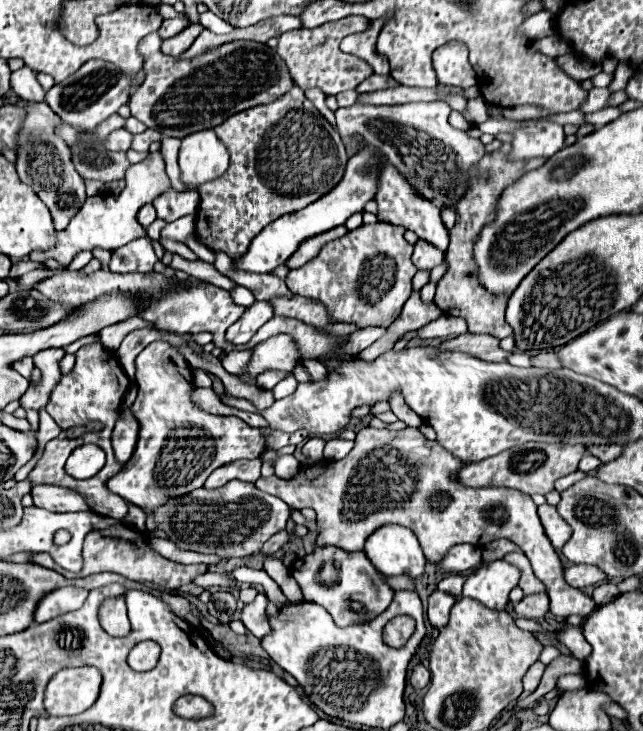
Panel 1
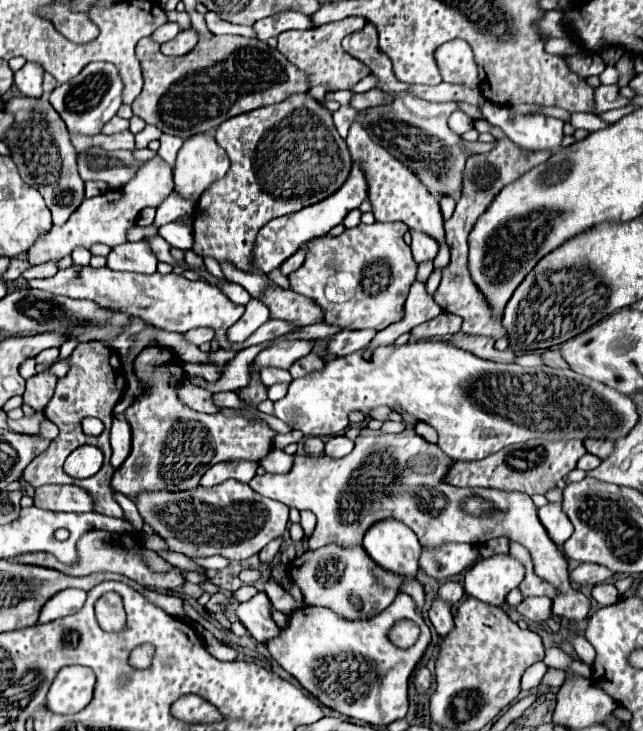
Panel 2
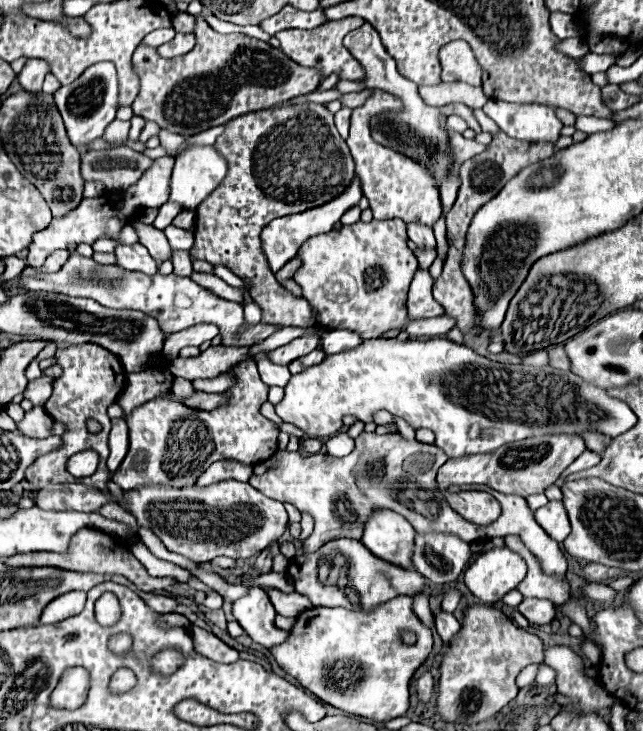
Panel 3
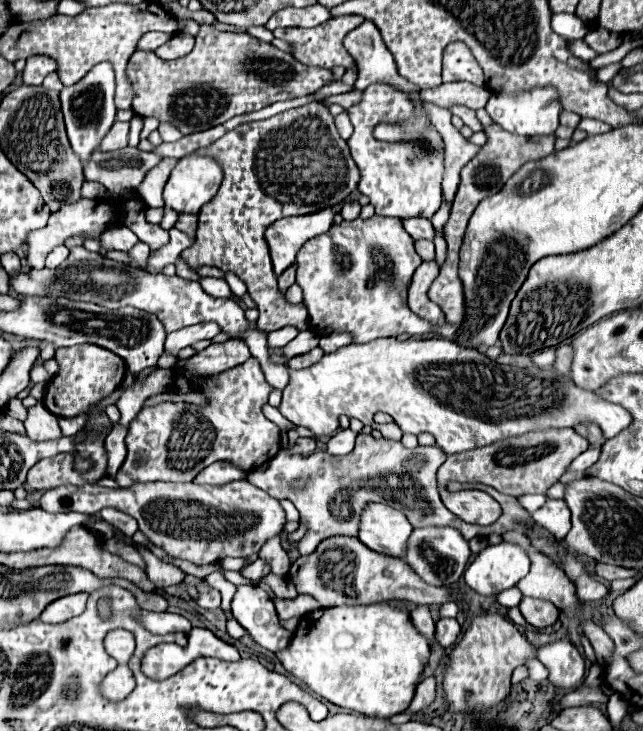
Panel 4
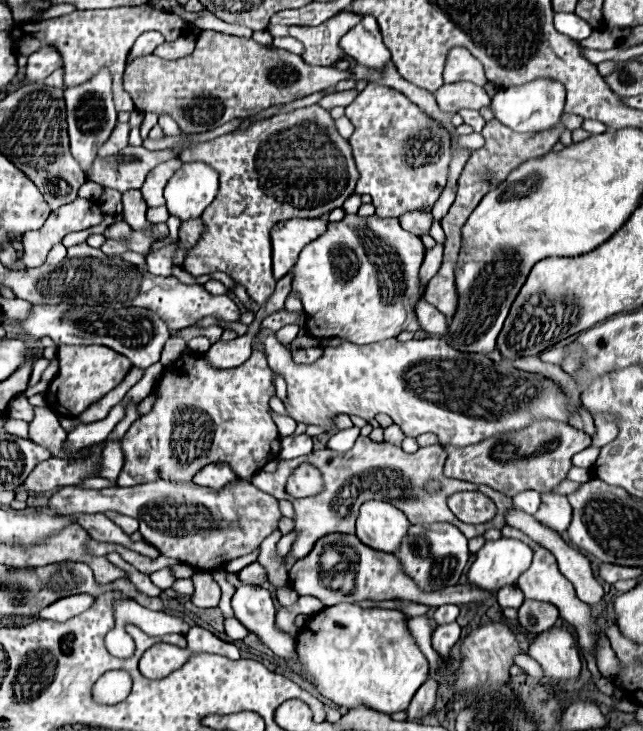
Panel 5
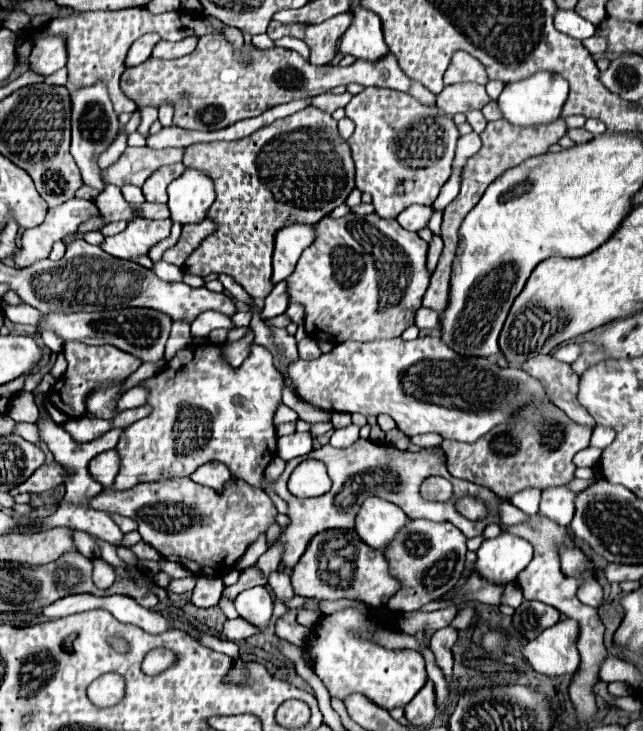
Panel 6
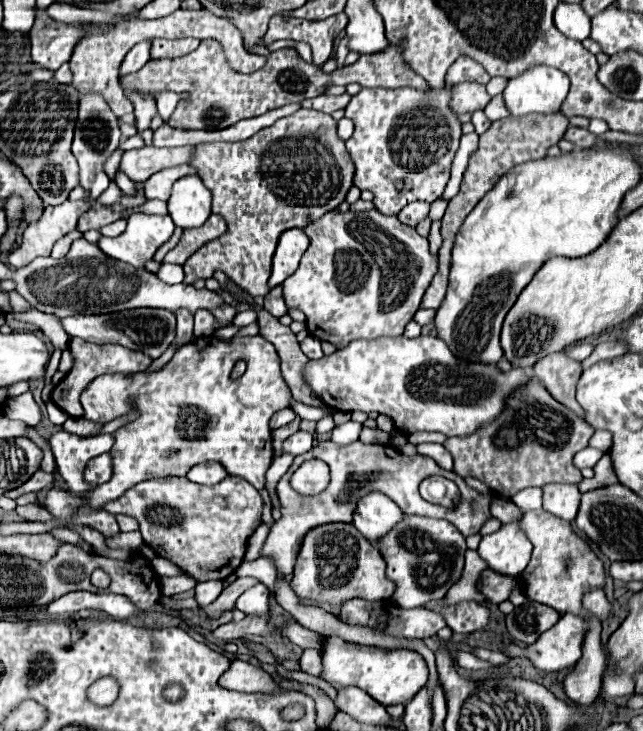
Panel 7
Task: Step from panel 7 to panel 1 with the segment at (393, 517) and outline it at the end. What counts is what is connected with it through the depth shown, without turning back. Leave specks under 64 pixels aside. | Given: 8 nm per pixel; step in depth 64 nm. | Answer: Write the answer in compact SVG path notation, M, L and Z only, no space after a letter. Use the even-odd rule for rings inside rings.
M386 524L376 528L366 538L364 552L384 576L418 578L424 574L426 560L418 538L410 528L400 524Z

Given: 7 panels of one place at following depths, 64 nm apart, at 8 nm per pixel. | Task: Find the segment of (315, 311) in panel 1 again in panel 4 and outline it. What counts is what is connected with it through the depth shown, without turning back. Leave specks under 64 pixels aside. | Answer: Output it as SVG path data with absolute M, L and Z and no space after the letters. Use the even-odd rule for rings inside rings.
M310 102L306 106L280 112L268 120L240 124L238 128L226 132L222 138L212 142L210 146L200 148L200 154L214 158L220 164L224 178L218 194L198 214L200 222L198 222L196 240L190 248L182 252L184 262L194 272L202 266L216 266L222 272L236 274L248 286L248 294L256 302L256 308L260 310L260 318L258 318L260 330L272 332L284 326L296 326L298 330L308 330L306 308L302 304L290 306L286 298L280 296L278 292L264 232L270 224L274 224L280 218L304 216L304 214L320 212L330 206L338 206L356 190L360 172L350 156L350 148L346 140L340 138L328 108L324 108L322 102Z

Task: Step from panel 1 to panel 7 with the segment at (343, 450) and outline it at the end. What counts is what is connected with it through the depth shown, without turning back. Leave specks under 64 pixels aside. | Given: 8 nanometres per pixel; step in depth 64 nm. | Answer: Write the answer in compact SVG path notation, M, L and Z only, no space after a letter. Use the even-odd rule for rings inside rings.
M348 420L344 424L338 424L334 430L332 430L332 442L336 444L352 444L358 440L360 436L360 430L362 430L362 424L360 422L354 422L354 420Z

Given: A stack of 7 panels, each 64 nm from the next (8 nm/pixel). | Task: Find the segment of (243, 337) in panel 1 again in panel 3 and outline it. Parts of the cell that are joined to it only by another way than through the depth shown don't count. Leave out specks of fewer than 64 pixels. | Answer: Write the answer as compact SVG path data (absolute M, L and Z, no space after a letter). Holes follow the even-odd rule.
M246 304L244 306L244 312L246 312L246 324L258 324L260 322L260 318L262 318L262 310L260 310L260 306L258 304Z

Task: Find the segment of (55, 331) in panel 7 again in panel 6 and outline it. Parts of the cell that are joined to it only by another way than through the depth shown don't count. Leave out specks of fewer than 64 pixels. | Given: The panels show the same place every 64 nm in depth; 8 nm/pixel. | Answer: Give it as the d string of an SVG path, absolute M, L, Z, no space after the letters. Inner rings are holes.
M4 304L4 316L16 324L34 324L38 326L42 322L42 312L28 306L28 304L20 304L20 306L10 306L10 304ZM42 330L42 340L44 344L52 350L52 352L62 352L62 346L64 346L64 340L60 340L60 336L56 332L48 332L48 330Z

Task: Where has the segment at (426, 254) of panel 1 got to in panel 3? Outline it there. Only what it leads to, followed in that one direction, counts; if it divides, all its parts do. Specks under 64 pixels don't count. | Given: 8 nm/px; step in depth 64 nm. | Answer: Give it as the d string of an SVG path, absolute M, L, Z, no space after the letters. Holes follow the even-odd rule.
M410 222L406 224L408 228L408 238L412 242L416 242L418 246L428 246L428 248L436 248L436 240L434 240L434 232L430 226L420 224L420 222Z

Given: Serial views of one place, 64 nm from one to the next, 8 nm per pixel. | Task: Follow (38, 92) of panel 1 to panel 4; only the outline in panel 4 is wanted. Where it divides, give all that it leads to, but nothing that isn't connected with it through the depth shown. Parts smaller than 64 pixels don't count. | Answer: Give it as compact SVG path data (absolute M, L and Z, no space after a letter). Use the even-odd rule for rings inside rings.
M30 56L26 66L24 66L24 72L22 72L22 78L24 78L24 84L30 84L30 86L40 86L42 80L50 74L50 72L56 72L56 60L50 58L50 56Z

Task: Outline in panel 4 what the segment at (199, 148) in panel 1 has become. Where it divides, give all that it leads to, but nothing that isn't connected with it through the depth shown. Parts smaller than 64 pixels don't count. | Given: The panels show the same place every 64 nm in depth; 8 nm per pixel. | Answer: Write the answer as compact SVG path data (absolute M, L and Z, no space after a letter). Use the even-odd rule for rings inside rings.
M190 154L180 158L164 188L166 206L178 214L198 214L220 186L222 168L208 156Z

